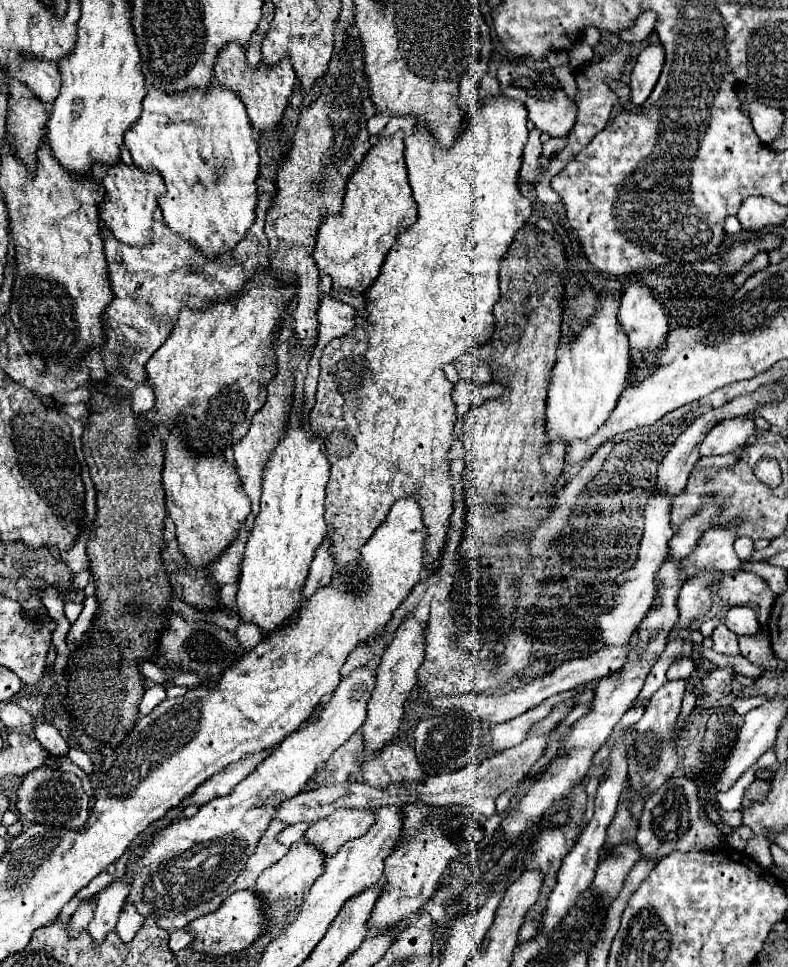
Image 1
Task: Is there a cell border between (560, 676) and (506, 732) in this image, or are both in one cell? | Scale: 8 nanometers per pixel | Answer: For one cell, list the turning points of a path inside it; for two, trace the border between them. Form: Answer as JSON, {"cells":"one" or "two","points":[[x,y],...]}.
{"cells":"two","points":[[494,724],[509,722],[511,719],[524,715],[529,709],[544,703],[549,697],[563,694],[571,689],[580,688]]}

